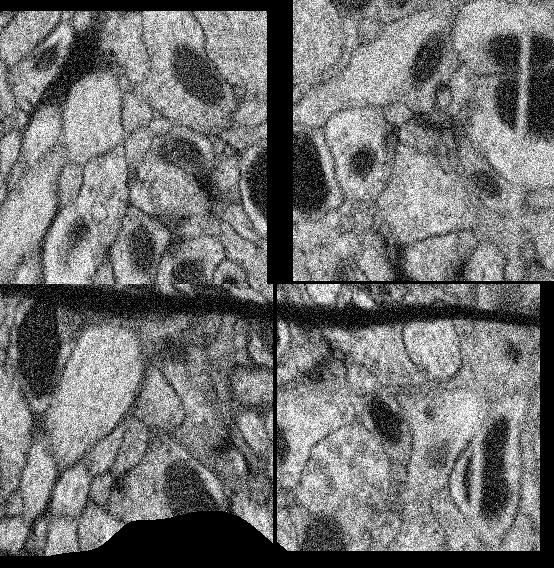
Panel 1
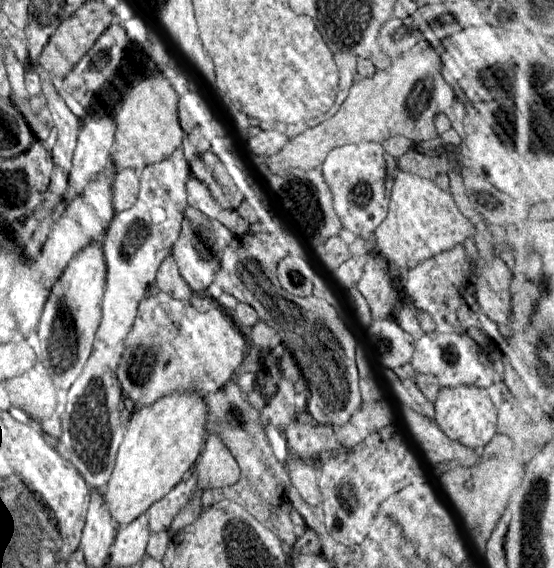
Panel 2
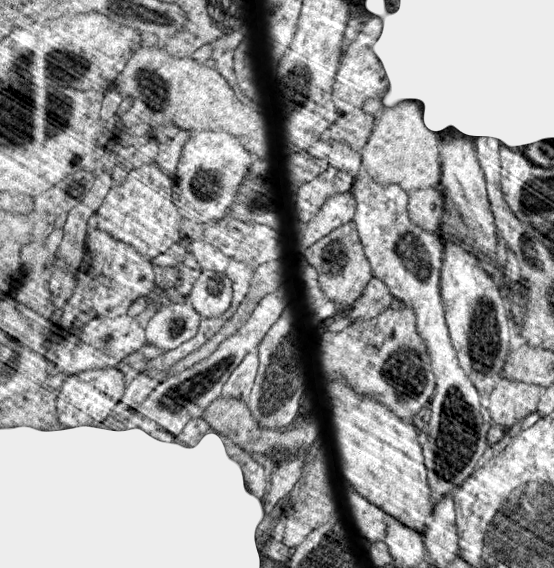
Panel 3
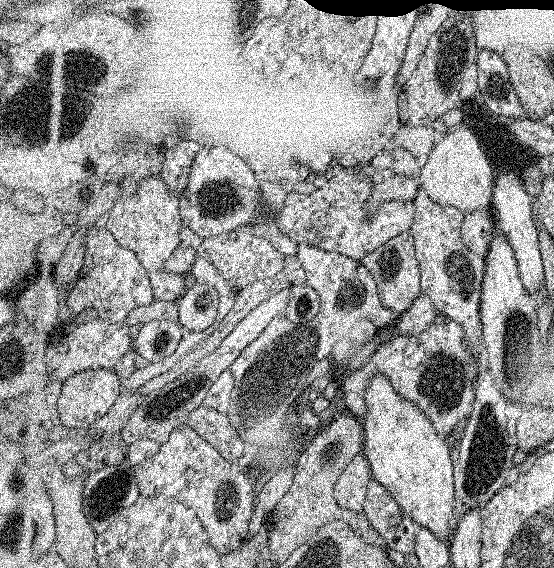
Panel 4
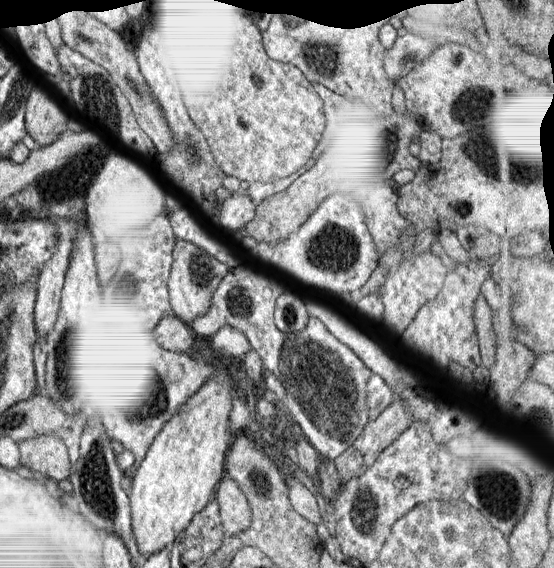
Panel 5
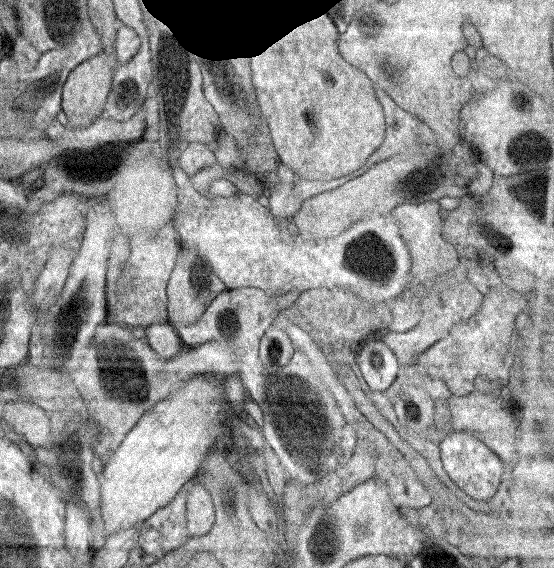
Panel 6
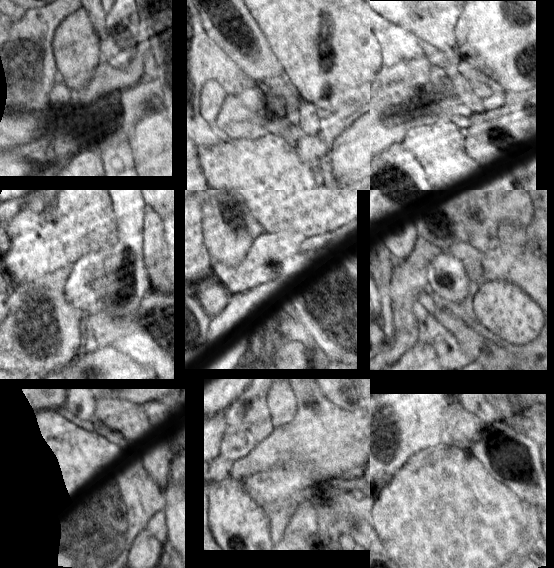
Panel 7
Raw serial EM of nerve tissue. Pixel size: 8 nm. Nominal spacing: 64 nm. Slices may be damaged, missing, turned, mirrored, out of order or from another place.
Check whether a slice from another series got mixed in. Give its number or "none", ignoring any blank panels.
none

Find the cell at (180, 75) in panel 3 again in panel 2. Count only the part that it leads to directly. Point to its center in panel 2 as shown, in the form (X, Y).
(403, 101)

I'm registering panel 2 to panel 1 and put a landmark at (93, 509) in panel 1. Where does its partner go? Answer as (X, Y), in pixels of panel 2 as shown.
(151, 565)

